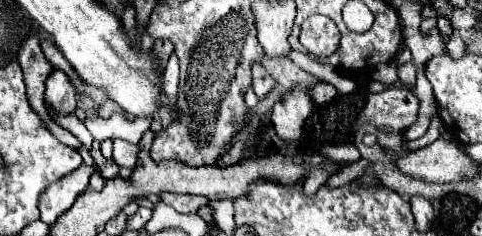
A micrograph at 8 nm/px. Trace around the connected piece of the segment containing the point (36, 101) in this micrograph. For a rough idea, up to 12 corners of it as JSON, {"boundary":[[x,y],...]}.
{"boundary":[[36,31],[18,53],[30,107],[48,121],[44,83],[54,67]]}

